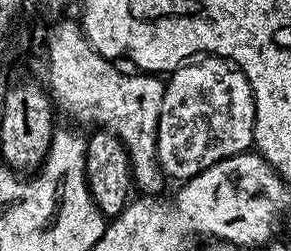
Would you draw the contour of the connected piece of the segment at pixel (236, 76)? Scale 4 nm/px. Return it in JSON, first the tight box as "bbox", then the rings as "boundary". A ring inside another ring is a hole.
{"bbox":[156,56,256,182],"boundary":[[[221,56],[191,59],[174,69],[165,85],[156,134],[156,154],[163,177],[170,179],[171,176],[172,179],[178,180],[177,182],[185,182],[208,166],[247,151],[253,145],[256,106],[252,86],[245,74],[229,60],[224,60]]]}

